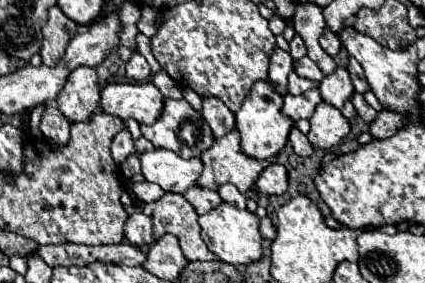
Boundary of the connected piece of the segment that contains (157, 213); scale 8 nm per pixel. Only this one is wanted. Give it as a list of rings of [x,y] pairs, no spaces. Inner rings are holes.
[[[162,195],[158,201],[142,207],[154,223],[154,235],[178,235],[180,247],[188,261],[210,261],[214,255],[200,237],[196,209],[182,195]]]

